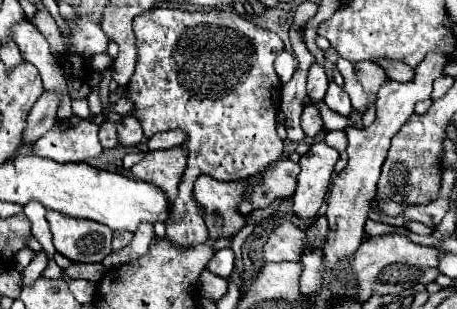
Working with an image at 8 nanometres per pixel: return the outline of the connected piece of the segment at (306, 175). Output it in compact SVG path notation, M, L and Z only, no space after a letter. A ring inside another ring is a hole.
M315 141L311 149L301 155L301 173L297 177L297 189L293 193L293 209L301 219L313 219L327 195L333 167L339 161L339 153L325 141Z

